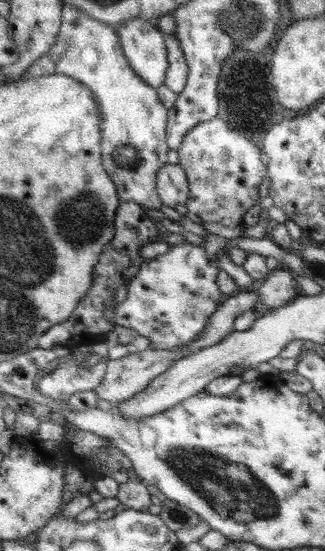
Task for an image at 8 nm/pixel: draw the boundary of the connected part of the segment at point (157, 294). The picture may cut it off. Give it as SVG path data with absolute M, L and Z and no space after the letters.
M207 234L204 238L205 242L198 246L183 242L183 244L172 245L167 254L159 255L155 260L145 260L137 277L127 286L125 300L115 310L113 320L116 324L132 328L149 338L151 340L149 349L173 349L173 347L185 347L185 343L197 342L205 327L209 326L209 319L216 314L217 307L229 297L217 283L221 269L217 256L228 252L231 246L228 240L215 234Z

